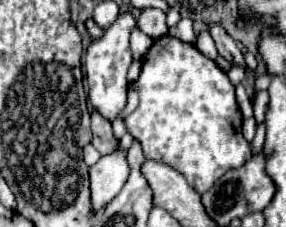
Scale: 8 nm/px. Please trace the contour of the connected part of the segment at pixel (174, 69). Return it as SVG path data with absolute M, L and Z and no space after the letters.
M163 35L153 41L151 49L143 57L143 67L139 81L135 83L139 91L139 107L125 119L129 133L141 141L145 159L161 161L175 171L179 171L187 183L203 195L213 187L217 179L221 179L227 171L239 169L251 157L251 147L241 133L241 109L235 99L235 87L229 81L227 73L219 69L215 61L205 57L195 45L183 43L175 37Z

